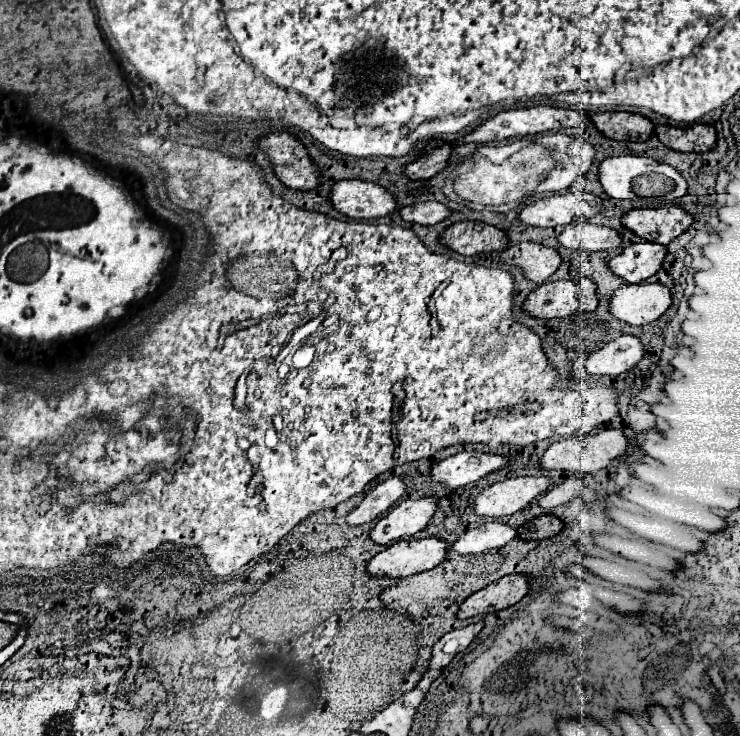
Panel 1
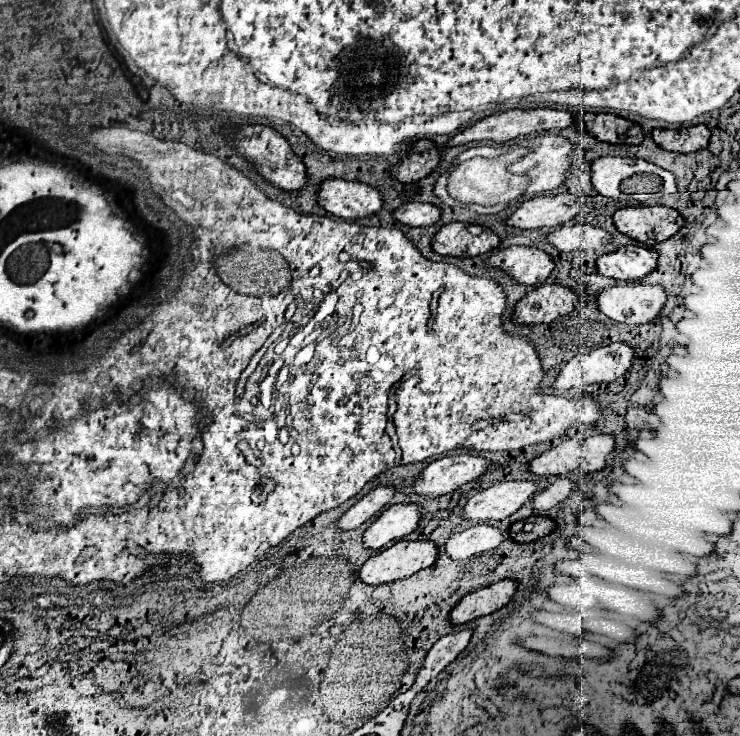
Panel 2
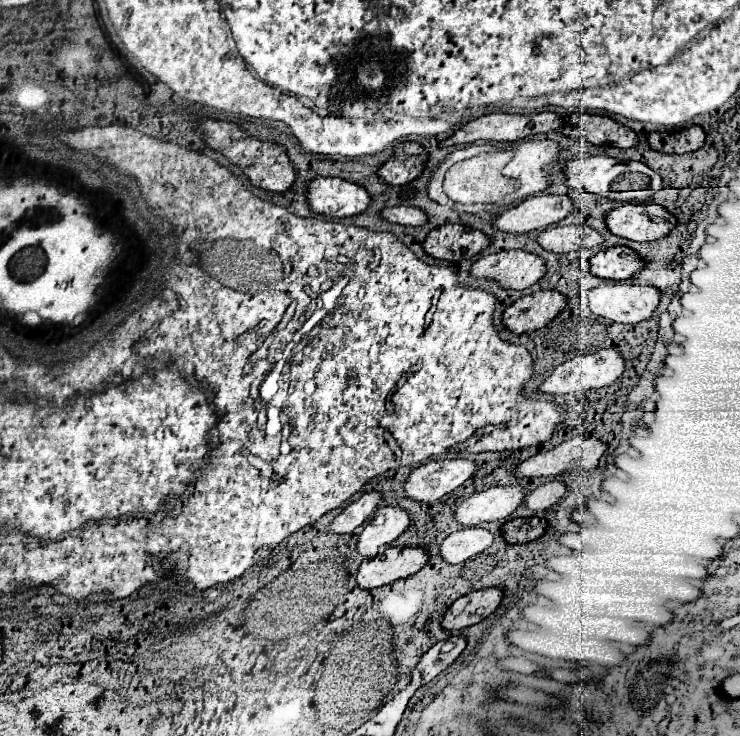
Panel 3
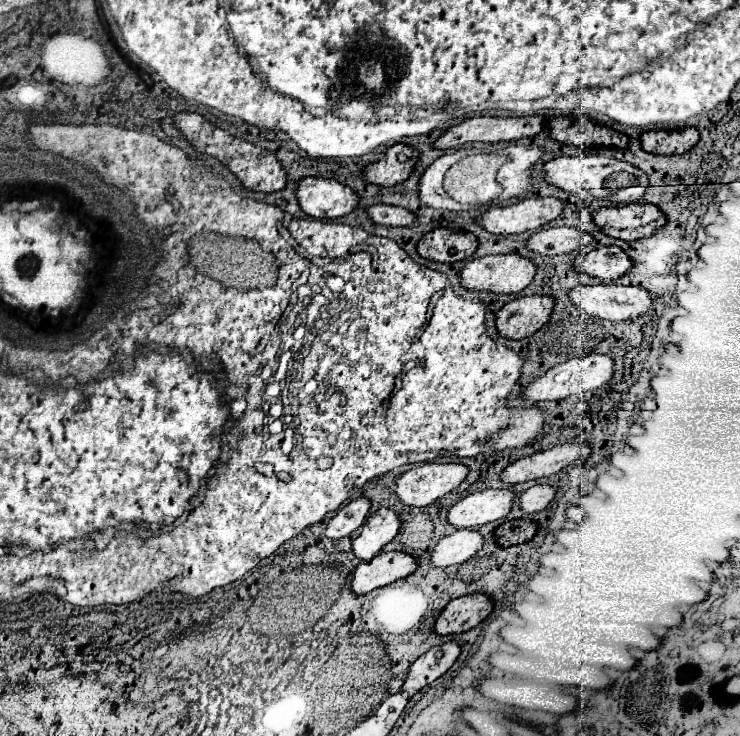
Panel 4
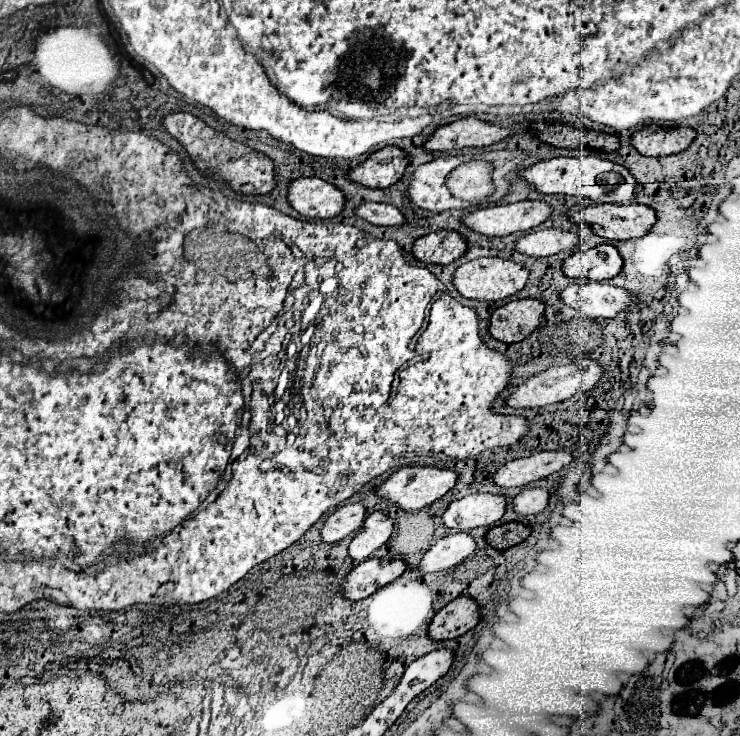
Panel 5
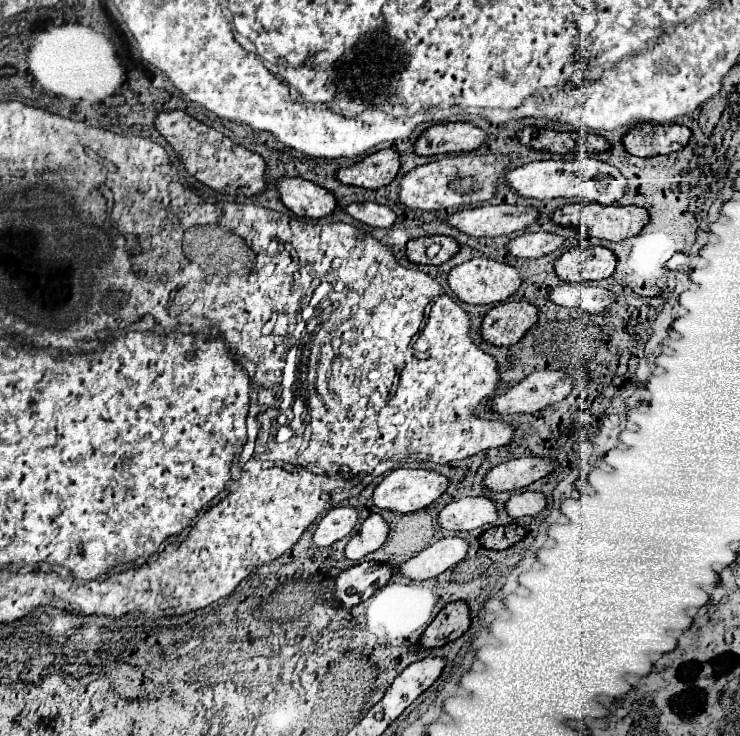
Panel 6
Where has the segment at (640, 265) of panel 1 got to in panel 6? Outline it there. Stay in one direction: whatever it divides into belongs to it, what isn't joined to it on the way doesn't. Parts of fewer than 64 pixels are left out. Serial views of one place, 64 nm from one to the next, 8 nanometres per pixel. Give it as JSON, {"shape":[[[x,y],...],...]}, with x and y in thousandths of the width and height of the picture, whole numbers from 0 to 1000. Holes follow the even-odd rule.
{"shape":[[[778,334],[754,351],[749,364],[762,383],[805,383],[824,378],[832,367],[832,359],[835,351],[824,337]]]}

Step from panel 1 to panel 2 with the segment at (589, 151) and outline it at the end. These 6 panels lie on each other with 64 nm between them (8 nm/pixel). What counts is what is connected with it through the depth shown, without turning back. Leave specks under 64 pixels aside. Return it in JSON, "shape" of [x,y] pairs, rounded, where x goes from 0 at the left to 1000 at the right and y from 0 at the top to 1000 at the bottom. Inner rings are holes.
{"shape":[[[735,182],[711,193],[716,198],[716,209],[700,217],[700,231],[716,239],[716,253],[711,266],[746,261],[762,250],[762,245],[773,236],[773,209],[778,198],[768,193],[762,185]]]}

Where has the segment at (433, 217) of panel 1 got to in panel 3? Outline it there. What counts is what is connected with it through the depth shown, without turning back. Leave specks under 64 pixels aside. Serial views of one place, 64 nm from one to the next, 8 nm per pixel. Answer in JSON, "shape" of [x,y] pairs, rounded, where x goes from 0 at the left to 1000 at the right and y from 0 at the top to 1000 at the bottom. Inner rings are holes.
{"shape":[[[532,280],[532,283],[519,283],[516,293],[524,302],[543,304],[543,307],[573,307],[578,302],[578,291],[565,283],[565,280]]]}

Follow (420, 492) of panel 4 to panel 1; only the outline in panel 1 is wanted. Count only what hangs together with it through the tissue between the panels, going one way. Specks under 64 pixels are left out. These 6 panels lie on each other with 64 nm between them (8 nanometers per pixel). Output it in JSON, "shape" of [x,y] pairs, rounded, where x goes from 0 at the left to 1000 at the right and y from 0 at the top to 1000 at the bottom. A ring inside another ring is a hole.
{"shape":[[[622,614],[584,633],[584,652],[600,655],[605,663],[622,663],[643,655],[676,636],[684,636],[692,622],[662,614]]]}

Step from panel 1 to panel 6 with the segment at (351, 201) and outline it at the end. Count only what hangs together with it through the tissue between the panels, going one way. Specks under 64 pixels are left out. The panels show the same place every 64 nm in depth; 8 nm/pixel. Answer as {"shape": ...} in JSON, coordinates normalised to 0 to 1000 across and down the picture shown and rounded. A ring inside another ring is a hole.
{"shape":[[[381,242],[376,247],[381,274],[405,296],[438,296],[454,285],[454,266],[411,242]]]}

